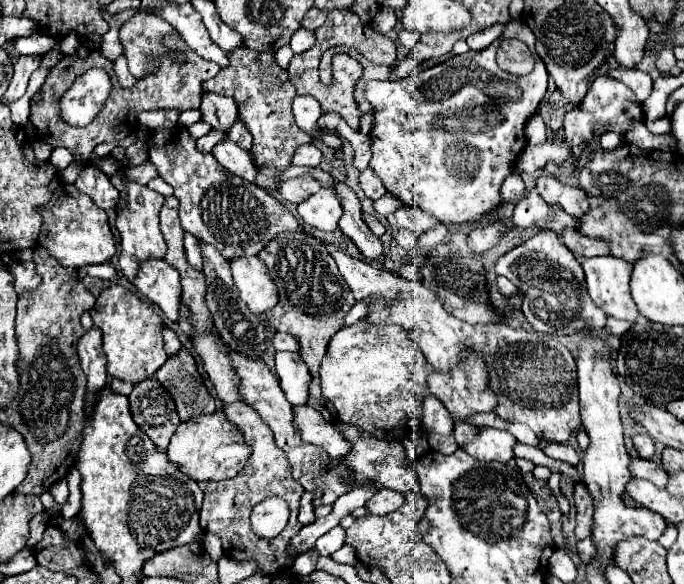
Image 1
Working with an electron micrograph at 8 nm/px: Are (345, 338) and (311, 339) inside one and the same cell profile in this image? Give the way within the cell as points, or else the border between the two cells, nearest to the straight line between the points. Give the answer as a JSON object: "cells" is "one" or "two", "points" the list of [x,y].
{"cells":"two","points":[[339,418],[336,408],[331,406],[327,399],[323,398],[319,380],[319,368],[329,340],[332,338],[332,335],[335,335],[343,327]]}

